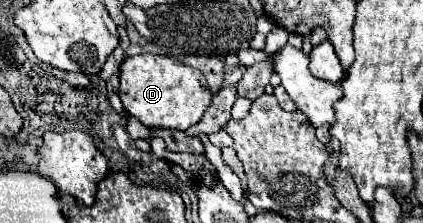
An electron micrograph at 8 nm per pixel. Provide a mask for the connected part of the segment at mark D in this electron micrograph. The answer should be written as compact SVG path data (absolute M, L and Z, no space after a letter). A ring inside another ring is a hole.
M133 55L119 67L119 99L127 113L137 117L145 127L187 131L197 125L211 103L211 91L205 85L201 71L177 63L163 55Z

